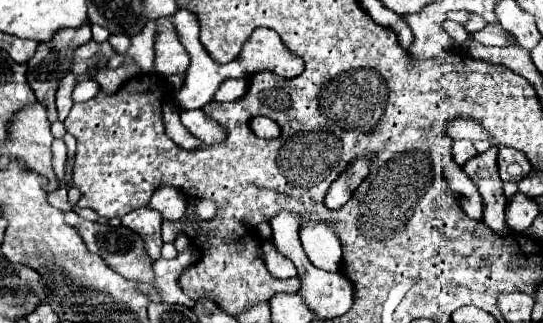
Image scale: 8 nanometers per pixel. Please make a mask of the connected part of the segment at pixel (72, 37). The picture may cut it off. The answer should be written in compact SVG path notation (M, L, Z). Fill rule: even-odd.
M85 23L81 25L81 29L61 29L61 33L55 33L53 39L49 39L45 45L37 45L35 55L29 59L29 71L27 71L27 81L35 91L35 97L41 105L47 107L49 113L49 121L57 121L57 111L55 111L55 91L59 87L59 81L63 75L69 73L71 67L71 59L73 59L73 51L87 43L91 39L91 25Z

